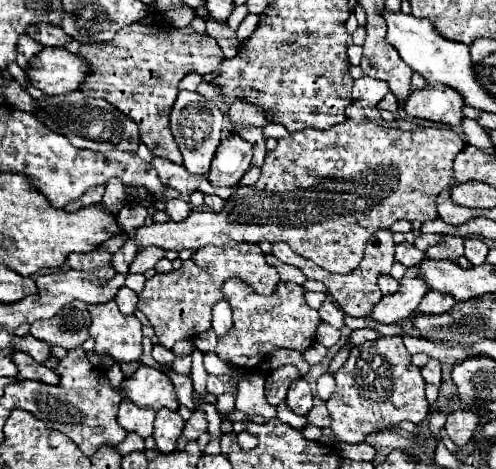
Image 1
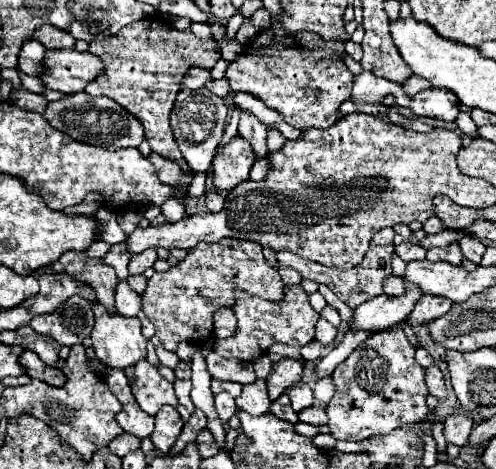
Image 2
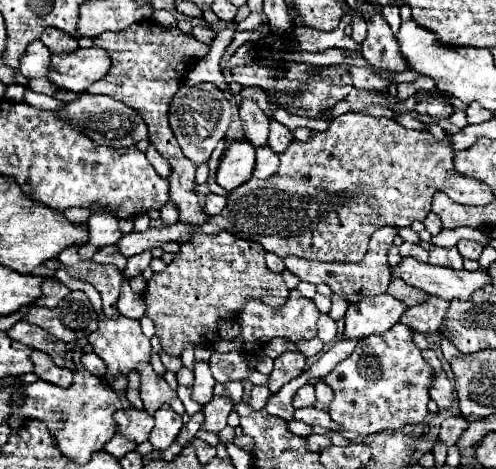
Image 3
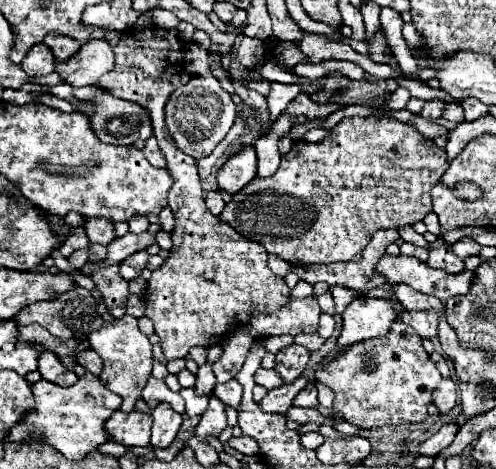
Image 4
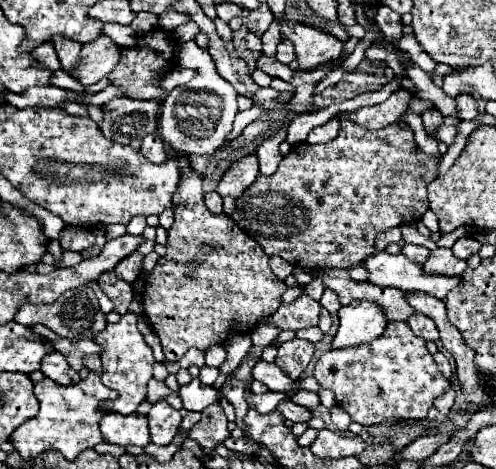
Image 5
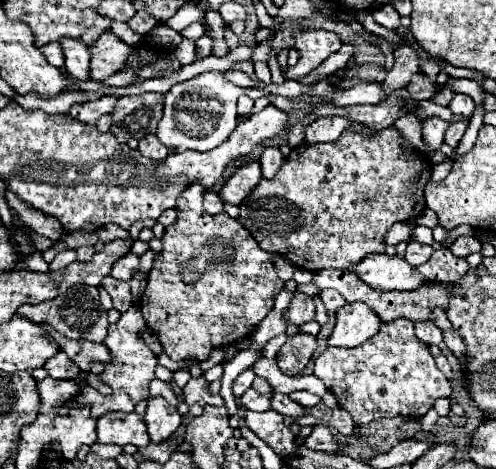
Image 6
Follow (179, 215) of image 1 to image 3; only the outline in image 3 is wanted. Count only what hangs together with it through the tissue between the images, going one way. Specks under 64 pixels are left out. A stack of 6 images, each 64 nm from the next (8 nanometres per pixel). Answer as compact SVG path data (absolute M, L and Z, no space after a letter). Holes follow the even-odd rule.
M172 202L164 204L164 208L160 208L160 220L164 222L164 226L172 226L178 222L178 210Z

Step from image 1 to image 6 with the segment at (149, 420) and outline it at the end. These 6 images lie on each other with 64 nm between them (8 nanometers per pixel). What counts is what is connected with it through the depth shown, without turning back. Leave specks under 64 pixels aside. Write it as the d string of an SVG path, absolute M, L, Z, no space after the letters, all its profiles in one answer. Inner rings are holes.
M108 412L98 418L98 442L100 444L134 444L146 446L150 442L146 424L138 414L124 414L124 412Z

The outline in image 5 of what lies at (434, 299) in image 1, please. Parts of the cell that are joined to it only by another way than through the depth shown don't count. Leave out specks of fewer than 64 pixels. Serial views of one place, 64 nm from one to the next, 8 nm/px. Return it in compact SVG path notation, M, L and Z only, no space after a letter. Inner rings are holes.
M414 314L408 318L408 324L412 328L412 332L422 338L422 340L432 340L432 342L438 342L440 336L438 336L438 328L432 324L432 320L424 314Z

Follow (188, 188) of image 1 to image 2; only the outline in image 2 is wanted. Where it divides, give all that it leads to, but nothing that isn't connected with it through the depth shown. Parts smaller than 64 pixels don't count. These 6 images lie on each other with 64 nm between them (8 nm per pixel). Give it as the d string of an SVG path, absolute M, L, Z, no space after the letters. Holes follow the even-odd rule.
M150 152L148 160L154 164L154 168L156 168L156 172L158 172L158 178L160 178L164 184L170 184L170 186L178 188L178 186L186 186L186 182L192 182L192 178L184 176L182 170L178 168L178 164L174 164L174 162L168 160L168 158L162 158L160 154Z

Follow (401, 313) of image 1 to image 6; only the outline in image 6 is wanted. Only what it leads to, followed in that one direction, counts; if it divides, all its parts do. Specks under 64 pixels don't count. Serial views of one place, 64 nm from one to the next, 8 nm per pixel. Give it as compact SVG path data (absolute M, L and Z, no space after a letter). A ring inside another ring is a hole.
M364 302L344 304L336 312L336 324L328 338L328 346L340 348L360 346L378 332L380 324L382 324L380 318Z

